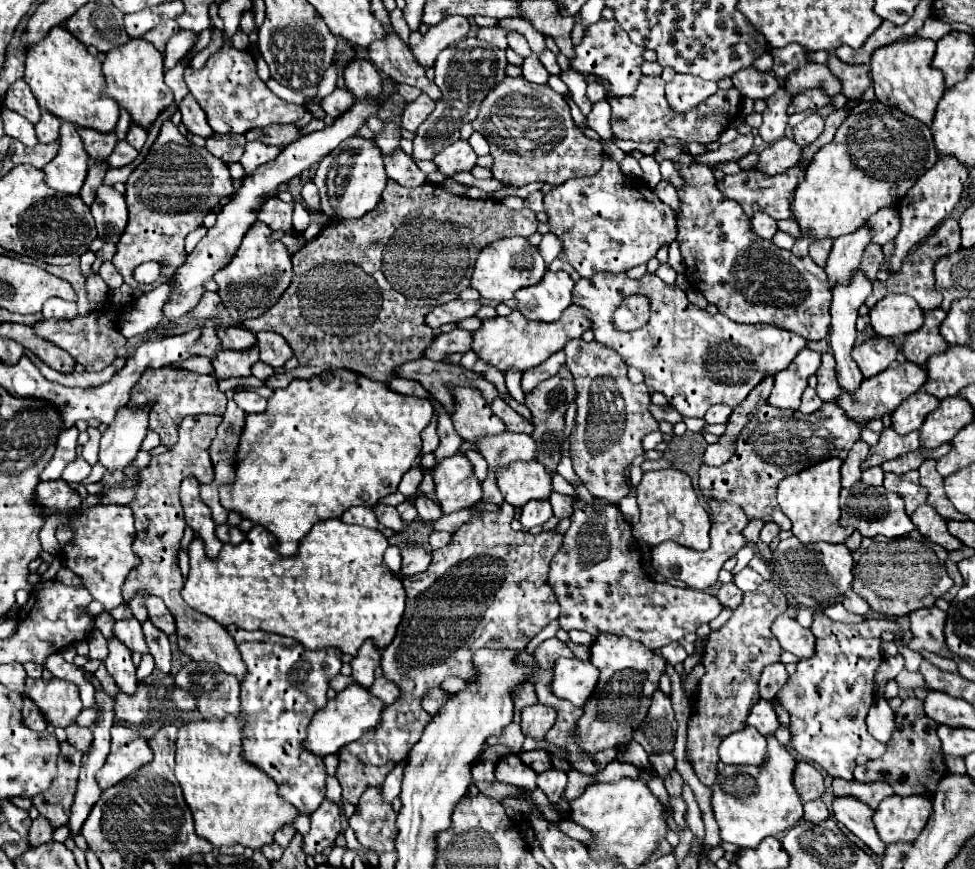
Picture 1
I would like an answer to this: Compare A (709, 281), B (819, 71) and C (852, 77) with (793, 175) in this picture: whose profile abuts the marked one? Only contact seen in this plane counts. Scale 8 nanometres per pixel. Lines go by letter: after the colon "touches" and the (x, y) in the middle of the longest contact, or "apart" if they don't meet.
A: touches (732, 199)
B: apart
C: apart

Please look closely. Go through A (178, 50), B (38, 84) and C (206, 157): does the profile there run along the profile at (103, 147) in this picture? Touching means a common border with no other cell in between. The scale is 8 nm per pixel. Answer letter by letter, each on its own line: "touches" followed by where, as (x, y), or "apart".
A: apart
B: touches (96, 129)
C: apart

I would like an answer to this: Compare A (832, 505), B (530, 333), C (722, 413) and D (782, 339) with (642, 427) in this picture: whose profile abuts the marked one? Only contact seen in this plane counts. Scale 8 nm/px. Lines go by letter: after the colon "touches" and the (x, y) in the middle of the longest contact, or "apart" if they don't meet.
A: apart
B: touches (570, 340)
C: apart
D: touches (614, 351)

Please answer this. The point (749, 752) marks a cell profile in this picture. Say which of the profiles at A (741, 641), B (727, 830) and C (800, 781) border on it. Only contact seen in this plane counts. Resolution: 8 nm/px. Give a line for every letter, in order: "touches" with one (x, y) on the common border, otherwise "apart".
A: touches (724, 738)
B: touches (753, 764)
C: apart

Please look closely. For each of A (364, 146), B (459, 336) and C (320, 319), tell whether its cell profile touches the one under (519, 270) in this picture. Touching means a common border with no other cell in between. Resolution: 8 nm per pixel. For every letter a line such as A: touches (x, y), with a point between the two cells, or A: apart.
A: apart
B: apart
C: touches (487, 245)

